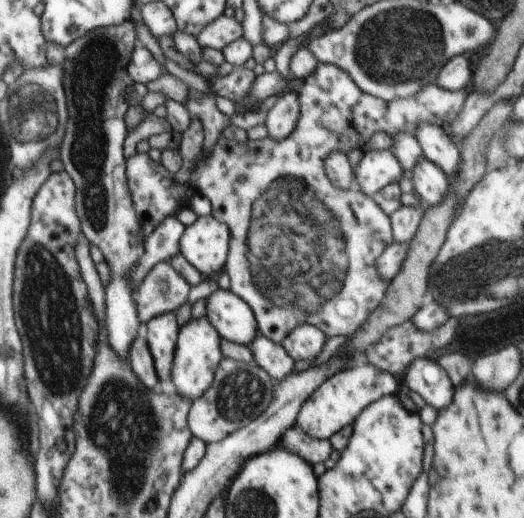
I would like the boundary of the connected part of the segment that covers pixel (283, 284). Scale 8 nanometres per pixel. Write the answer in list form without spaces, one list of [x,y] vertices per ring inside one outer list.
[[[320,63],[316,70],[305,79],[298,82],[296,89],[298,90],[299,98],[299,119],[297,120],[294,130],[280,140],[272,137],[265,137],[263,139],[252,140],[248,139],[246,142],[236,142],[226,137],[220,137],[214,148],[207,152],[198,155],[195,160],[194,168],[189,176],[188,186],[193,188],[195,193],[207,198],[211,202],[211,215],[220,222],[226,223],[230,229],[230,242],[228,256],[225,262],[225,272],[230,278],[230,290],[239,296],[246,304],[250,306],[254,316],[256,317],[259,332],[268,340],[273,340],[276,344],[281,344],[282,339],[292,332],[299,324],[313,324],[316,328],[320,328],[322,332],[330,339],[336,335],[351,335],[357,331],[367,320],[368,317],[376,310],[376,307],[383,301],[385,297],[389,282],[381,279],[377,271],[376,262],[378,257],[384,252],[384,249],[393,241],[393,232],[391,227],[391,220],[376,203],[372,197],[364,194],[360,188],[350,188],[348,190],[339,189],[331,183],[324,168],[324,159],[332,151],[340,151],[343,153],[350,152],[350,150],[363,151],[364,146],[376,132],[386,132],[391,137],[396,136],[399,132],[409,132],[414,136],[417,126],[420,123],[430,123],[437,127],[443,127],[444,124],[449,126],[458,118],[459,112],[471,93],[470,88],[459,91],[449,91],[440,88],[437,84],[425,85],[425,87],[414,97],[395,98],[390,102],[386,102],[381,98],[366,94],[362,92],[352,77],[344,72],[341,68],[330,63]]]

